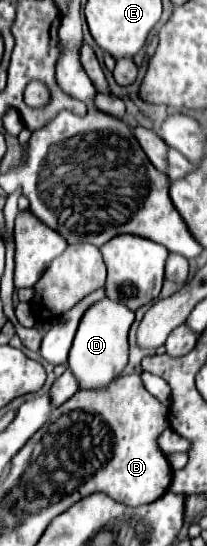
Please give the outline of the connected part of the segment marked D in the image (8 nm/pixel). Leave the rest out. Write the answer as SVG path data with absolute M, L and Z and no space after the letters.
M109 297L97 301L93 307L85 311L85 315L81 317L73 347L69 351L69 367L77 377L81 389L101 389L109 385L127 365L127 357L129 357L127 333L133 319L135 319L135 313L131 309L127 309L125 305Z

